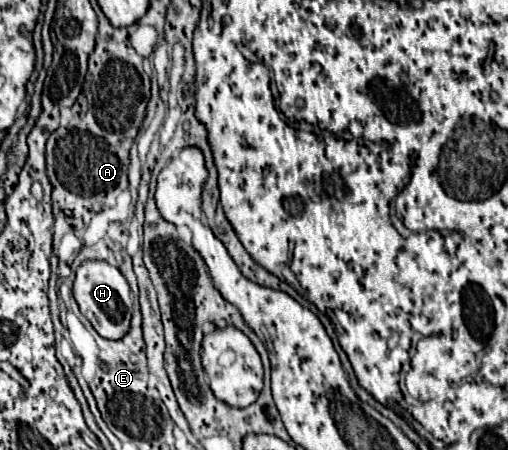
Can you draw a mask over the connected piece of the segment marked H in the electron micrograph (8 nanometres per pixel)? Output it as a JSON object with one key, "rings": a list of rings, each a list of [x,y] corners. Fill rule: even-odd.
{"rings":[[[106,261],[82,263],[76,271],[74,299],[78,301],[82,315],[92,323],[100,337],[118,341],[128,333],[132,321],[132,297],[126,277],[116,267],[110,267]]]}

